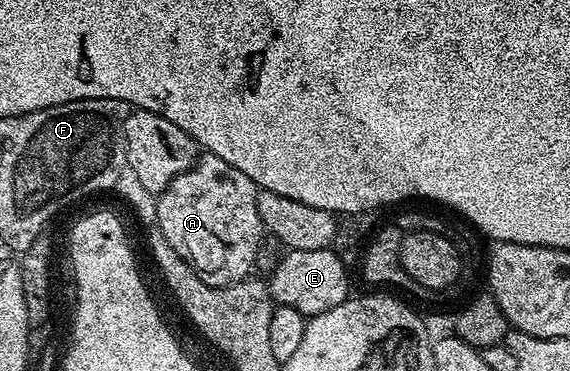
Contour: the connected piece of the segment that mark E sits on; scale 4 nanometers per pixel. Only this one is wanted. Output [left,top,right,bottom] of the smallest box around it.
[267,250,348,316]

